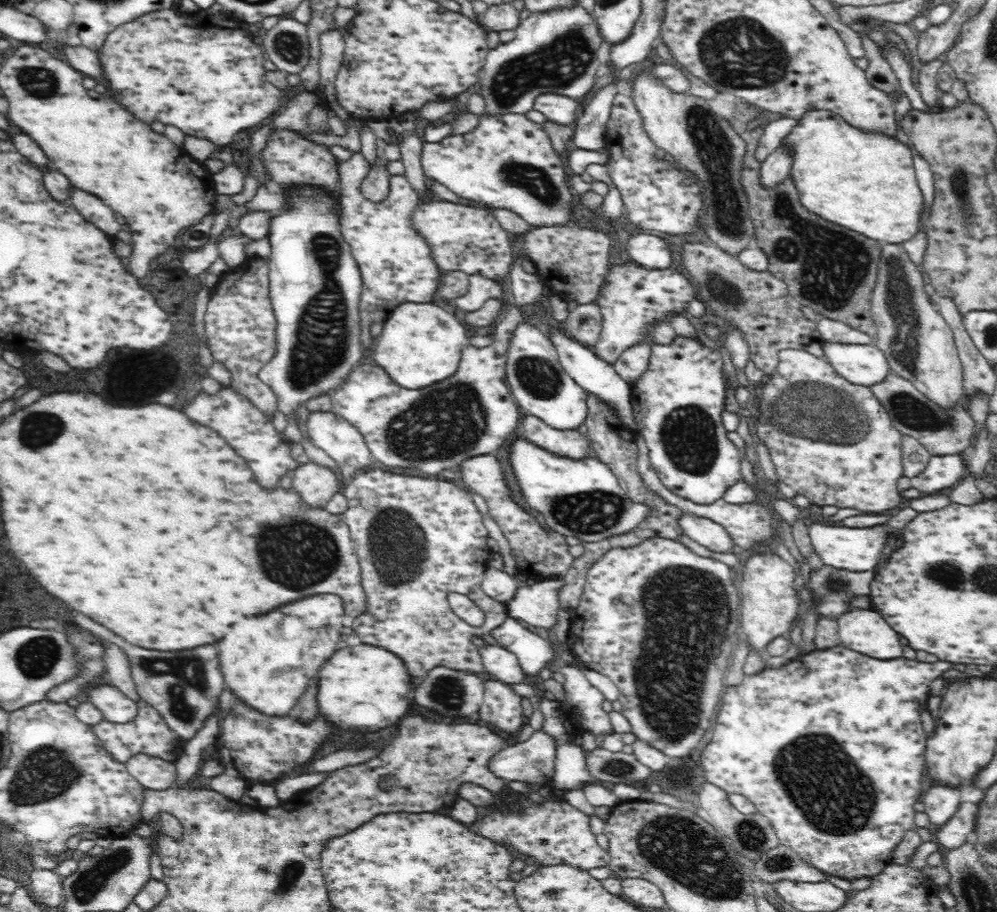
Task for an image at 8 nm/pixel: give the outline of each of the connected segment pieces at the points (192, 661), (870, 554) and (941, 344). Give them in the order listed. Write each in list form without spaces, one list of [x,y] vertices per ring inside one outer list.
[[[70,610],[68,619],[80,628],[92,631],[108,642],[117,644],[128,655],[137,694],[148,704],[152,704],[166,724],[184,741],[192,740],[203,727],[205,720],[216,710],[218,696],[224,688],[224,675],[221,674],[216,662],[216,648],[212,644],[206,644],[204,648],[192,648],[188,652],[152,652],[130,646],[121,636],[104,628],[103,624],[90,620],[89,616],[82,615],[76,610]]]
[[[913,508],[901,509],[894,517],[882,526],[874,528],[846,528],[846,526],[822,526],[822,524],[812,524],[808,532],[811,538],[813,550],[825,565],[834,568],[851,570],[854,572],[872,571],[878,569],[881,560],[881,552],[886,544],[888,532],[890,530],[900,532],[904,526],[914,520],[919,512]]]
[[[885,243],[882,245],[884,254],[881,254],[879,264],[878,284],[872,292],[870,312],[876,320],[877,338],[873,344],[884,352],[891,371],[910,381],[922,394],[932,402],[939,404],[943,409],[952,409],[958,398],[965,394],[963,385],[964,370],[960,361],[959,352],[955,345],[954,334],[946,320],[939,314],[936,305],[930,302],[928,294],[924,291],[925,276],[922,269],[914,264],[908,252],[901,244]]]

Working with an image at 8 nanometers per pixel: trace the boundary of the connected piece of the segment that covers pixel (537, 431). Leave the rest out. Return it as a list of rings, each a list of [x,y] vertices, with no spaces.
[[[524,416],[518,426],[518,436],[534,442],[536,446],[550,450],[554,455],[564,456],[566,459],[580,460],[591,455],[592,450],[588,448],[588,438],[578,430],[557,431],[542,422],[537,416]]]

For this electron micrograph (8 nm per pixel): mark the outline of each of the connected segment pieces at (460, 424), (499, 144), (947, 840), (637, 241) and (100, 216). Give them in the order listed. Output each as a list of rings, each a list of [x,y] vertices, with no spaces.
[[[512,304],[504,323],[494,332],[497,342],[478,346],[470,343],[461,356],[457,372],[448,379],[410,390],[389,379],[384,368],[364,360],[346,382],[332,392],[346,396],[346,410],[334,410],[362,434],[371,455],[380,466],[416,468],[426,476],[442,470],[458,470],[460,462],[498,450],[516,430],[520,412],[506,379],[506,338],[523,320],[521,309]]]
[[[520,113],[484,114],[476,128],[462,135],[450,135],[442,142],[424,142],[421,154],[422,171],[426,178],[444,184],[461,198],[485,204],[492,211],[508,210],[520,215],[530,226],[570,226],[572,195],[566,184],[566,170],[541,124]]]
[[[961,803],[958,811],[933,836],[936,843],[950,850],[963,846],[973,837],[977,813],[976,804]]]
[[[638,234],[628,240],[628,256],[640,267],[664,270],[672,266],[672,249],[664,239],[652,234]]]
[[[74,190],[69,196],[68,202],[96,228],[103,229],[111,238],[123,230],[122,224],[116,220],[114,212],[98,198],[82,190]]]

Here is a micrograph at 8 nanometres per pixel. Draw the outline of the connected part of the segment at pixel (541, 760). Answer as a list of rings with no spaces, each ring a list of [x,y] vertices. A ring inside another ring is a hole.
[[[534,731],[528,742],[498,751],[488,768],[496,772],[496,777],[506,780],[546,782],[546,778],[553,778],[555,756],[556,747],[550,735]]]

